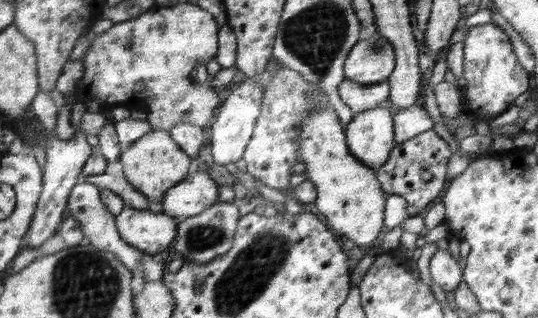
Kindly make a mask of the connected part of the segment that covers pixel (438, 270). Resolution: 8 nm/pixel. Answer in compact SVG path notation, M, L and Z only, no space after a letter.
M433 248L429 263L432 281L440 286L444 292L453 294L463 281L463 270L452 257L448 249Z

